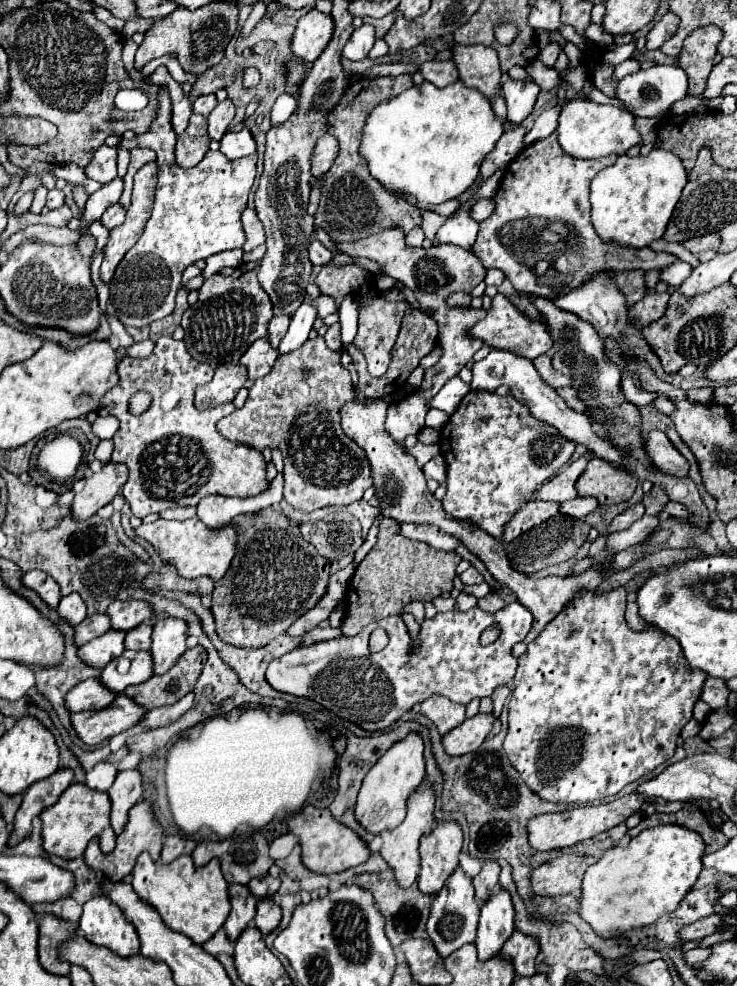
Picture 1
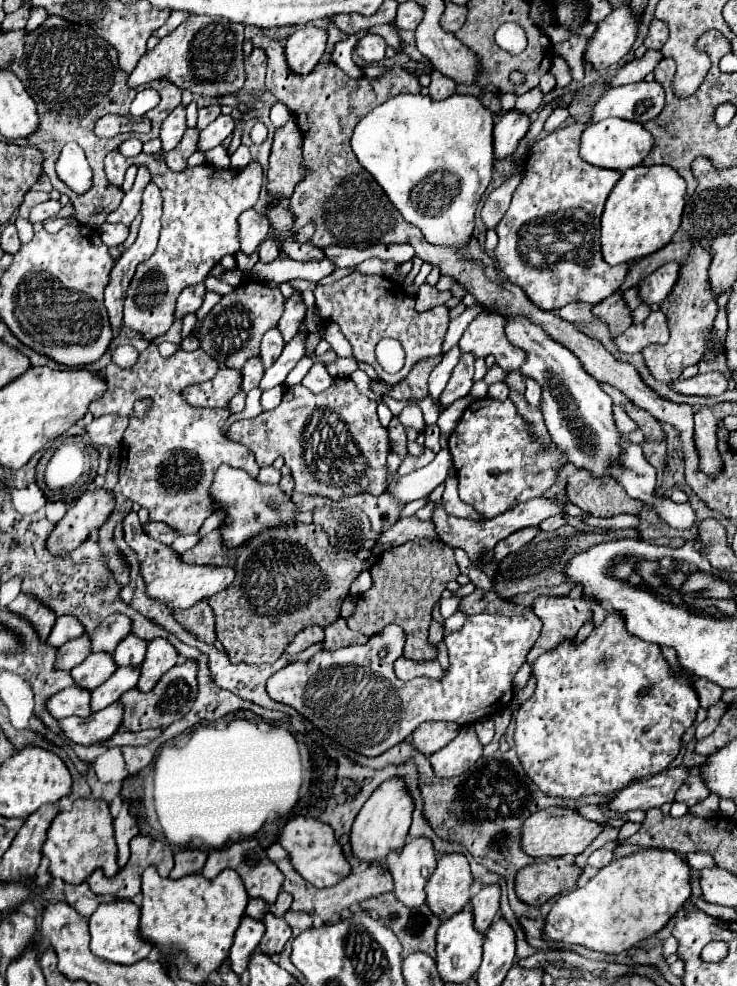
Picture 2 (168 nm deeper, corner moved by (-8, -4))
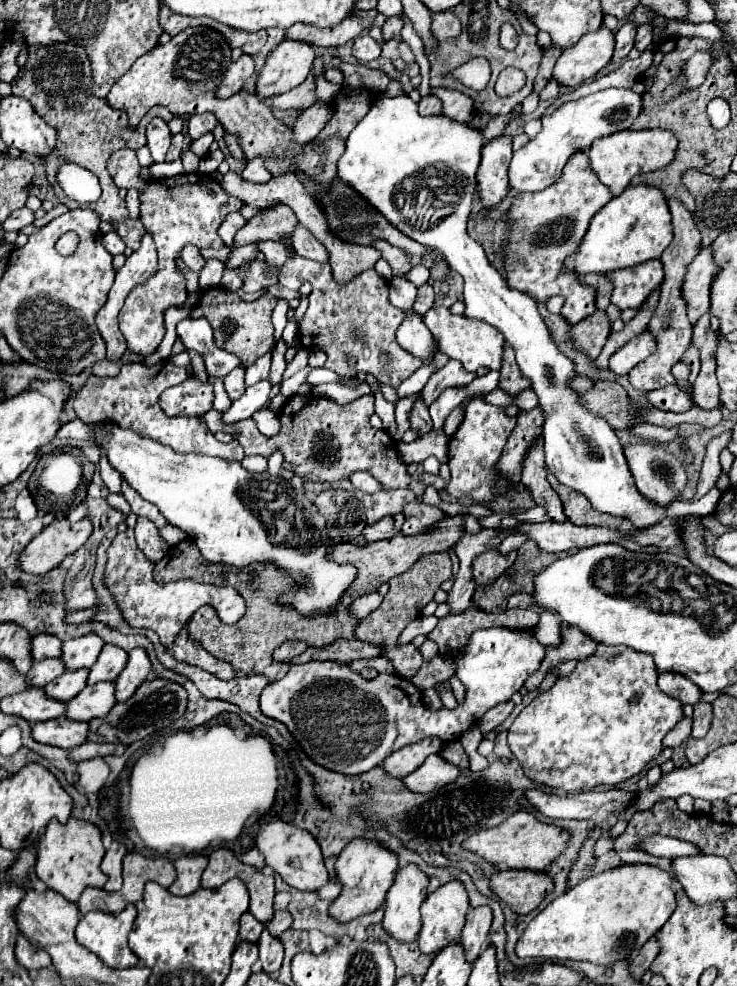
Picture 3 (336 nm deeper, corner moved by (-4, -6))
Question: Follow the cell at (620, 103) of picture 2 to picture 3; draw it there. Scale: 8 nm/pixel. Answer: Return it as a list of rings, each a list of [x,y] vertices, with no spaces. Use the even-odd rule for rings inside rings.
[[[604,89],[598,93],[592,93],[588,97],[582,97],[578,101],[564,103],[560,109],[556,109],[552,115],[542,117],[542,131],[530,139],[526,147],[514,153],[508,177],[510,187],[516,191],[542,191],[550,183],[558,179],[562,173],[562,167],[566,165],[568,157],[574,151],[588,151],[590,143],[598,137],[630,129],[634,119],[642,113],[642,97],[634,93],[632,89]]]

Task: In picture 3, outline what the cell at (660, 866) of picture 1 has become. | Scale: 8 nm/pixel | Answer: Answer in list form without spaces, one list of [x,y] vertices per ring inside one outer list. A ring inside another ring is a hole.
[[[624,863],[616,869],[592,875],[580,881],[574,889],[568,889],[564,895],[556,897],[546,909],[542,909],[522,933],[516,953],[518,957],[544,957],[544,959],[574,959],[574,961],[592,961],[600,965],[610,965],[614,961],[630,957],[638,951],[656,931],[668,921],[676,909],[676,893],[672,889],[672,877],[648,863]]]

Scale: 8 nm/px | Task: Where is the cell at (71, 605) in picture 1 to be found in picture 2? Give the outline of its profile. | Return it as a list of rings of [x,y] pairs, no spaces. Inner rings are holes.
[[[64,615],[64,617],[56,619],[46,641],[50,641],[50,645],[54,645],[54,647],[62,647],[66,641],[70,641],[72,637],[80,637],[80,635],[84,635],[84,627],[80,625],[80,621],[76,617]]]

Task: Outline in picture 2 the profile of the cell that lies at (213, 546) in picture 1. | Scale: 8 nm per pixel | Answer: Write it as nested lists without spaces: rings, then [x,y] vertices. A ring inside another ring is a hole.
[[[128,513],[128,517],[122,521],[124,527],[124,539],[130,545],[130,549],[138,555],[138,565],[140,565],[140,575],[144,579],[146,585],[146,595],[166,607],[170,607],[172,611],[176,609],[188,609],[192,605],[196,605],[202,599],[208,599],[224,589],[228,589],[234,581],[234,569],[230,567],[204,567],[204,565],[182,565],[180,555],[158,543],[156,539],[148,537],[142,527],[140,521],[136,517],[136,513]]]

